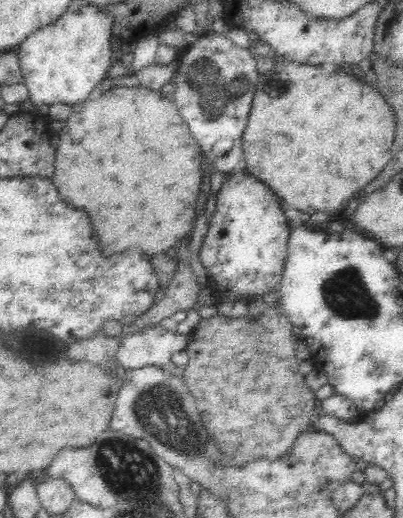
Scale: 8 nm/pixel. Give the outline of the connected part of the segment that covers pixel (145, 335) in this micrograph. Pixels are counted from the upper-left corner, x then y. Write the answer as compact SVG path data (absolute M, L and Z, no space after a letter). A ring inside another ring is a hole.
M161 325L121 337L117 361L126 372L147 366L158 366L170 375L184 377L185 367L171 361L174 353L186 350L187 337L180 332L170 332Z

